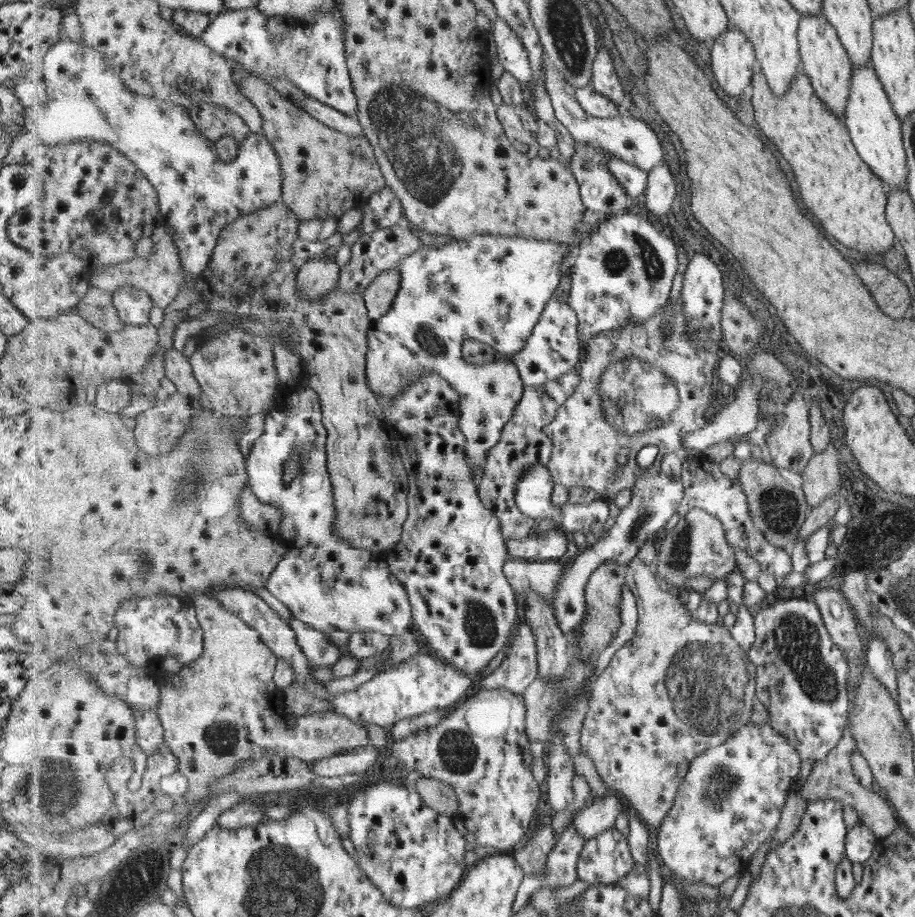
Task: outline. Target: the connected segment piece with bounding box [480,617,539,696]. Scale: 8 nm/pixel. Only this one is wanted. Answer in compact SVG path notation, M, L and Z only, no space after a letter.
M525 617L524 622L515 629L511 646L507 648L507 655L501 664L485 678L480 679L482 690L508 688L522 696L539 677L538 638L526 621Z

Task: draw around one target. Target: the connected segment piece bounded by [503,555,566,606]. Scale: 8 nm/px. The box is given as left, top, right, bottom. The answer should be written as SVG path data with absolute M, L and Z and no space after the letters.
M508 555L503 569L514 592L524 594L529 589L539 591L549 605L555 606L555 587L559 586L559 580L566 573L563 562L531 561Z

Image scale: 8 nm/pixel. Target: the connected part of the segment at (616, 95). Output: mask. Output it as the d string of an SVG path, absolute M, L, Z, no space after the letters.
M600 47L599 56L595 58L592 86L595 91L601 92L609 100L613 100L617 106L623 106L626 93L623 92L623 86L619 82L619 76L615 72L615 66L613 66L613 60L611 60L607 48Z

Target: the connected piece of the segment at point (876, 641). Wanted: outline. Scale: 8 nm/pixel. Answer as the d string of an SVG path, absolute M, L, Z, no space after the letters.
M877 636L869 638L866 656L867 663L871 666L871 672L890 690L891 697L896 700L896 669L891 664L890 652Z

